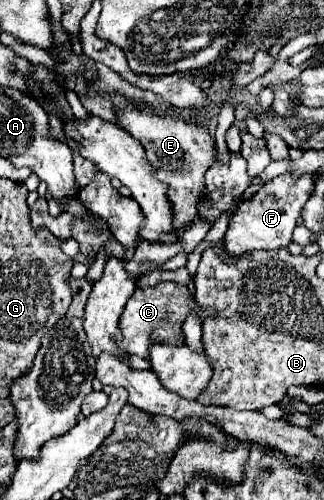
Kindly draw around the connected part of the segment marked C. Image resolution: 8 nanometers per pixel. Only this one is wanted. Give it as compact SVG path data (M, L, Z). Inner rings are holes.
M158 283L154 287L136 287L132 297L126 303L126 311L122 313L122 341L118 345L122 351L149 358L150 343L166 343L166 345L180 345L186 343L182 323L184 319L194 313L200 321L218 315L214 309L202 309L190 295L186 285L180 283Z

